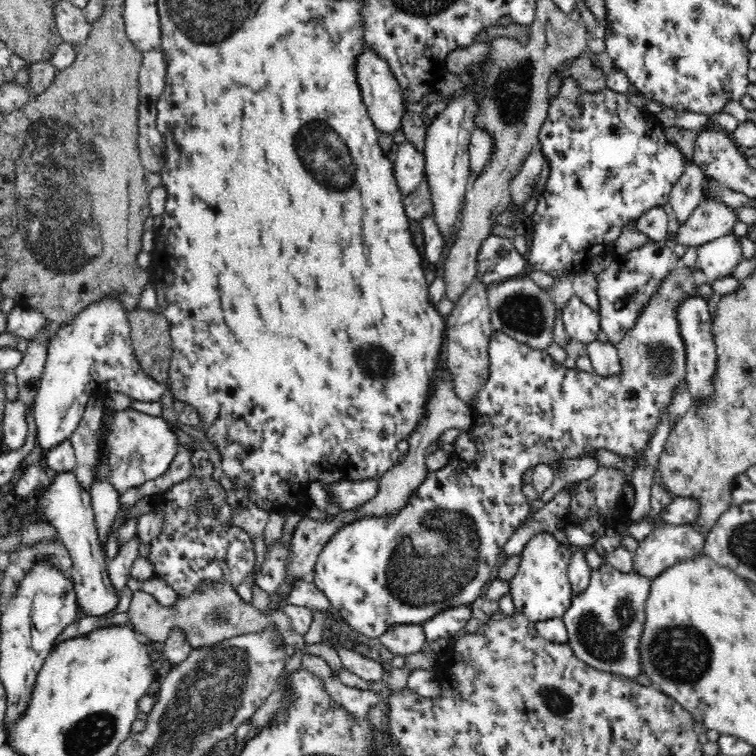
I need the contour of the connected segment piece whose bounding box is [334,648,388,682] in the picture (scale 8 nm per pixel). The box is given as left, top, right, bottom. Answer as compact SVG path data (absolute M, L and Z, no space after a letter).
M338 648L338 652L334 652L334 660L338 662L338 666L344 666L346 670L358 674L366 682L384 680L388 676L388 672L384 670L384 664L348 648Z

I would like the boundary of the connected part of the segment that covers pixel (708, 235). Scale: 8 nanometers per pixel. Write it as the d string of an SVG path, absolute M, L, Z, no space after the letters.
M704 200L694 208L690 218L678 226L678 232L674 236L674 246L702 246L712 240L724 238L734 234L734 226L738 224L736 214L726 204Z

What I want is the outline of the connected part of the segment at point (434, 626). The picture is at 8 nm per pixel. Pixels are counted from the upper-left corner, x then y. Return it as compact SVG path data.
M462 606L462 608L450 608L440 612L434 620L428 620L422 624L426 632L426 640L436 640L436 638L446 638L452 640L460 630L464 630L466 622L472 618L472 606Z

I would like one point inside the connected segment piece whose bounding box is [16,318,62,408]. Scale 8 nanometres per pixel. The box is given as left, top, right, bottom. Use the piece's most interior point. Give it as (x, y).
(30, 373)

